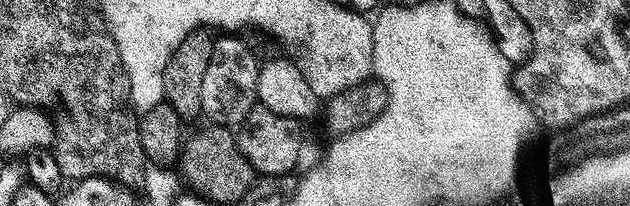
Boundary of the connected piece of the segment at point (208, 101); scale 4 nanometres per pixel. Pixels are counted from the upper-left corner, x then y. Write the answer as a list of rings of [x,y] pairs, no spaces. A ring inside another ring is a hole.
[[[218,37],[214,40],[212,57],[208,60],[208,69],[204,72],[204,89],[202,90],[202,115],[211,124],[220,127],[237,128],[239,123],[248,117],[248,113],[259,102],[258,98],[258,68],[260,59],[250,52],[250,47],[246,43],[241,43],[238,37]]]

